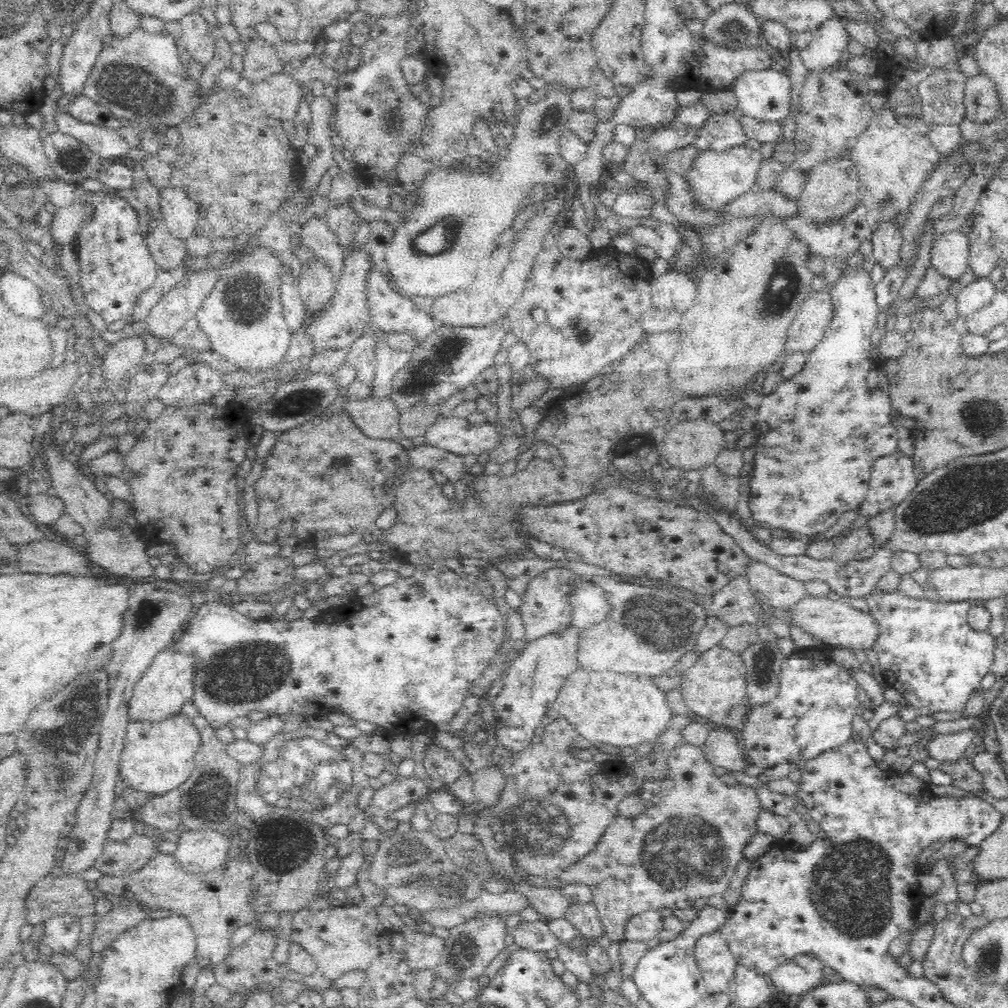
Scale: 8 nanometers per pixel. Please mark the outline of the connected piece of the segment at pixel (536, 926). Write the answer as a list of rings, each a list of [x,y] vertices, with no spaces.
[[[538,918],[534,922],[520,922],[512,939],[518,947],[526,947],[534,952],[552,952],[561,944],[550,932],[546,920]]]

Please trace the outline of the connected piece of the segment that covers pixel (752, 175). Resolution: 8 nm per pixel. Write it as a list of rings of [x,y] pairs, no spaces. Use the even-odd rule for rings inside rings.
[[[745,145],[721,151],[701,150],[695,154],[691,169],[685,178],[690,183],[695,198],[704,207],[720,207],[756,187],[763,159],[760,151]]]

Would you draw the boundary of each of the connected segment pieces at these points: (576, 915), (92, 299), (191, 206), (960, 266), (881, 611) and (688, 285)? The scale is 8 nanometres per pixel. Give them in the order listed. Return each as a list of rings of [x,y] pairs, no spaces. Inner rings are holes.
[[[594,903],[572,904],[565,912],[564,917],[576,928],[578,938],[582,938],[587,944],[596,944],[596,939],[605,933],[605,928]]]
[[[80,192],[77,201],[96,208],[94,218],[73,243],[79,258],[81,288],[94,311],[110,324],[130,318],[143,291],[153,286],[158,266],[140,232],[138,215],[126,200],[113,193]]]
[[[180,187],[162,189],[160,191],[161,213],[170,233],[184,241],[195,233],[200,218],[200,208]]]
[[[961,228],[937,232],[931,248],[931,263],[955,282],[969,268],[969,235]]]
[[[874,592],[866,598],[866,601],[870,607],[870,615],[873,618],[875,624],[877,624],[878,636],[875,638],[872,648],[878,655],[878,665],[882,669],[882,675],[886,680],[887,686],[896,688],[901,692],[905,698],[909,700],[910,706],[914,708],[920,708],[925,706],[934,711],[946,711],[946,712],[961,712],[965,702],[970,698],[971,694],[979,688],[979,685],[990,672],[990,666],[995,657],[995,636],[987,631],[976,631],[970,628],[967,623],[967,613],[970,610],[971,602],[954,602],[954,603],[936,603],[922,598],[908,598],[900,596],[897,592],[891,594],[878,594],[874,596]]]
[[[669,269],[652,278],[652,300],[658,308],[678,309],[684,312],[695,301],[697,285],[686,272]]]

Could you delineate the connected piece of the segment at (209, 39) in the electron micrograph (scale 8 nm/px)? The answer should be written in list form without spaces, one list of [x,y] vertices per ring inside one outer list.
[[[199,8],[184,15],[179,21],[182,37],[178,41],[190,53],[191,57],[201,65],[208,65],[214,59],[216,38],[210,31],[210,23],[204,18]]]

